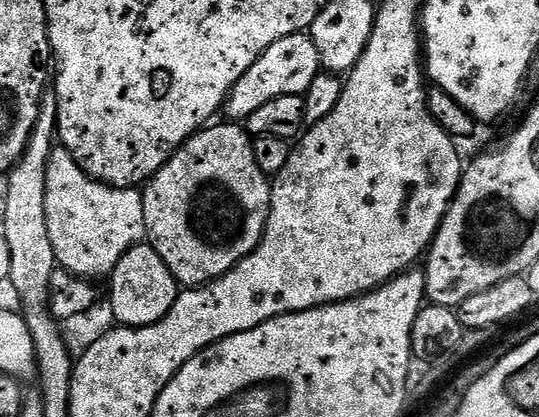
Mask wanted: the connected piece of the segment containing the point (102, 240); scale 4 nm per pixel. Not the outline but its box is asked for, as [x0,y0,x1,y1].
[46,146,145,282]

